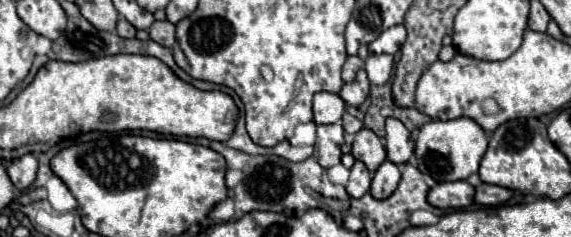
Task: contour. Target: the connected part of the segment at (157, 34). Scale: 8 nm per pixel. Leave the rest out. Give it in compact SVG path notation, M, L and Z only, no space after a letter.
M155 21L149 27L149 37L163 47L171 47L175 43L175 25L169 21Z

